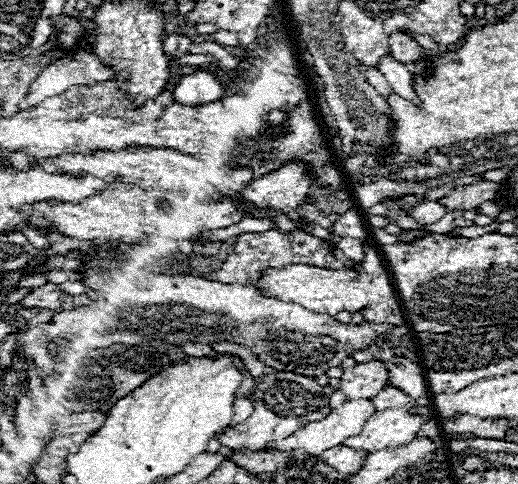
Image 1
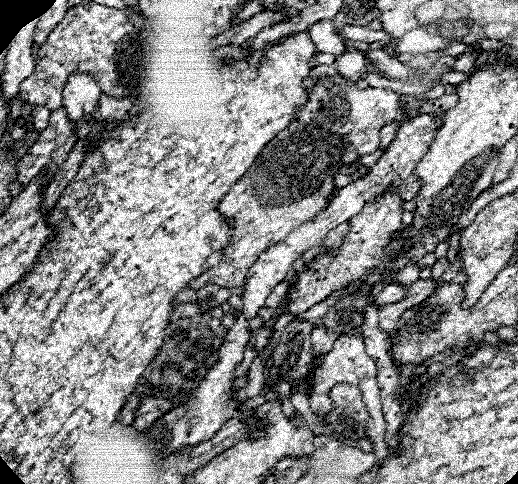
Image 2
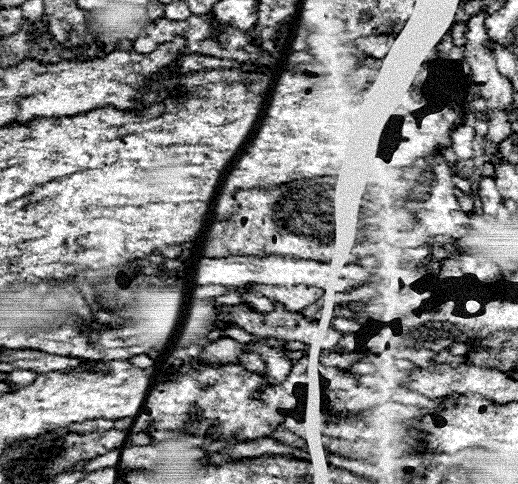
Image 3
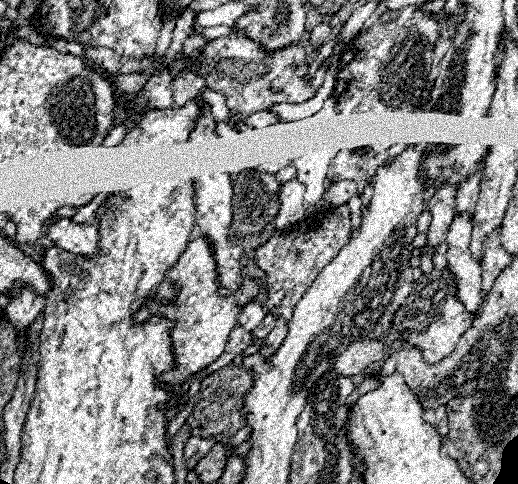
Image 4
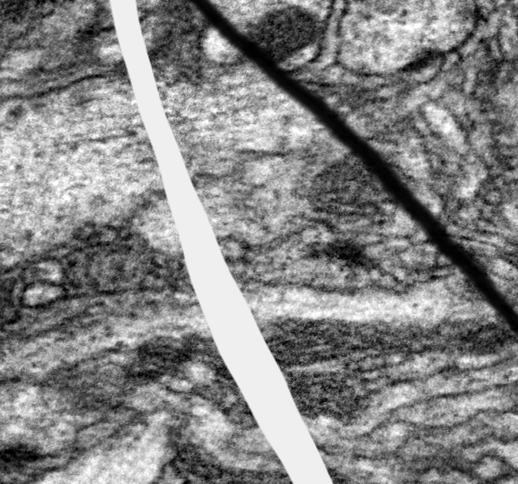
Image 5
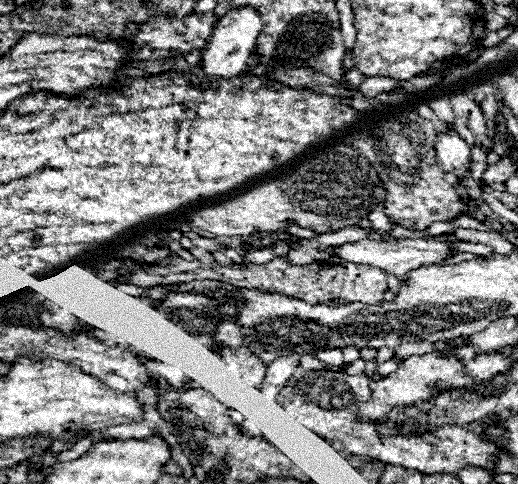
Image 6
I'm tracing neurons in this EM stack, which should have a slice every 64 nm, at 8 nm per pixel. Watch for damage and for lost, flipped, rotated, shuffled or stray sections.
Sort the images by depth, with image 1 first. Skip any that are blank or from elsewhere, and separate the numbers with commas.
1, 4, 5, 6, 2, 3

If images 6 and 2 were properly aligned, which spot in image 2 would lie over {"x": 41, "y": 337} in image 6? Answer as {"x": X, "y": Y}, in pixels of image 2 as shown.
{"x": 185, "y": 453}

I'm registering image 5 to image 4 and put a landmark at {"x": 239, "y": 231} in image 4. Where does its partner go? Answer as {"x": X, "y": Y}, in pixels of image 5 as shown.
{"x": 306, "y": 189}

